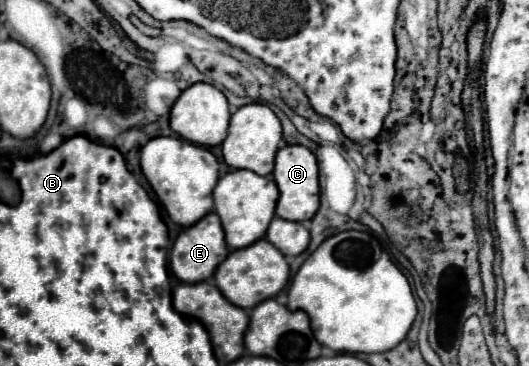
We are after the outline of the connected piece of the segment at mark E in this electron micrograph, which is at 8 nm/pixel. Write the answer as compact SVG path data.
M208 213L198 223L184 229L176 237L172 253L170 253L170 269L184 283L186 281L206 281L208 277L212 277L214 269L226 259L228 253L230 253L230 249L224 241L224 231L222 231L220 217L216 213Z

